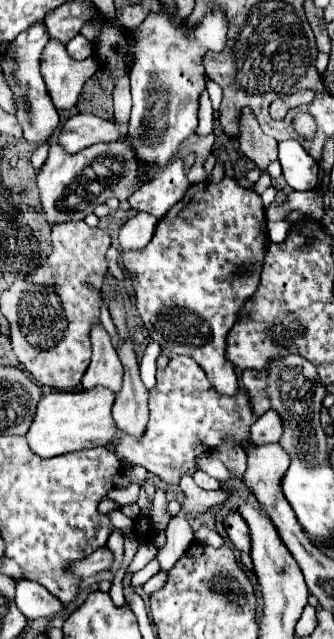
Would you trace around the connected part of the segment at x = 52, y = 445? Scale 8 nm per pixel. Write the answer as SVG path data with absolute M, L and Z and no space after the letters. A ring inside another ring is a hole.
M106 388L50 392L42 396L34 420L30 424L30 430L26 434L26 442L30 450L40 458L54 458L82 448L110 444L116 436L116 424L112 420L114 398L116 396Z

